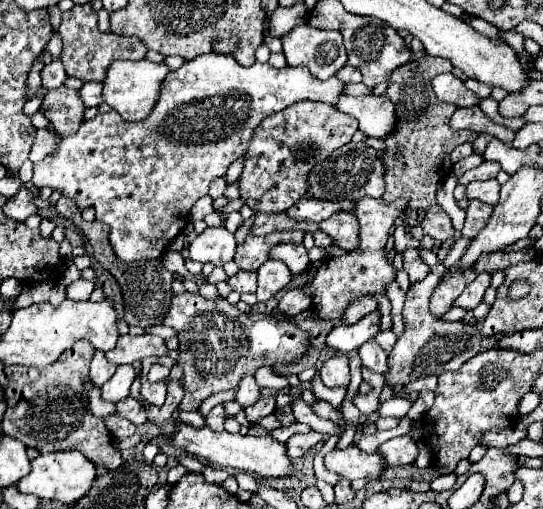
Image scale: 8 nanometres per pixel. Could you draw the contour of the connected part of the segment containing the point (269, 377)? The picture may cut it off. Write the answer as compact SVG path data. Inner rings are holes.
M263 365L263 367L259 367L259 369L255 371L255 379L257 379L257 385L259 385L259 387L269 387L269 389L285 389L285 387L291 387L289 379L277 377L277 375L273 373L273 369L267 367L267 365Z

